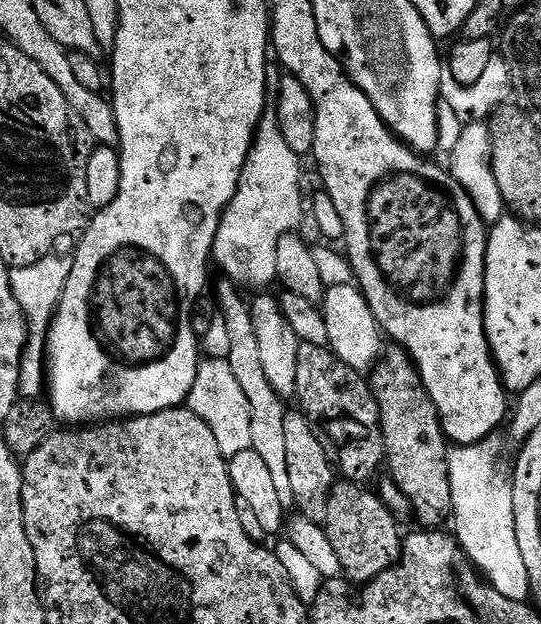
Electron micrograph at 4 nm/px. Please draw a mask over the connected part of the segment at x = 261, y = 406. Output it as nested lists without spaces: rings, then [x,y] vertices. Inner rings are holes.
[[[221,278],[221,281],[218,282],[217,292],[215,291],[215,303],[217,305],[219,319],[227,326],[228,340],[231,342],[231,352],[228,362],[250,407],[251,450],[255,454],[259,454],[259,458],[263,458],[263,462],[267,465],[272,475],[273,484],[276,487],[277,493],[279,493],[279,502],[283,502],[285,505],[289,506],[293,503],[293,495],[291,494],[291,481],[287,475],[287,449],[285,427],[283,427],[287,405],[285,405],[286,401],[283,397],[279,394],[275,394],[275,389],[271,387],[271,382],[267,382],[267,374],[263,371],[261,355],[259,355],[259,341],[255,339],[255,322],[253,321],[253,315],[251,314],[247,300],[244,300],[241,295],[243,295],[242,289],[234,284],[232,280]]]

